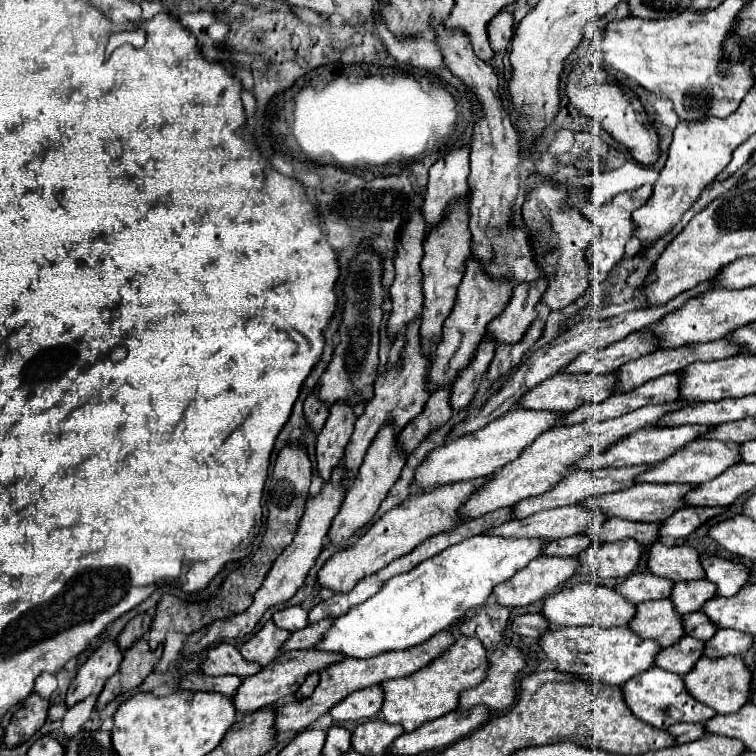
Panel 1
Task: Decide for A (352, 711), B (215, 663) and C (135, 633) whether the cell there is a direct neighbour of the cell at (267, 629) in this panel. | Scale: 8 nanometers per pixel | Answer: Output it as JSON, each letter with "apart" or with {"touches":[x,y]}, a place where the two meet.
{"A":"apart","B":{"touches":[248,660]},"C":"apart"}

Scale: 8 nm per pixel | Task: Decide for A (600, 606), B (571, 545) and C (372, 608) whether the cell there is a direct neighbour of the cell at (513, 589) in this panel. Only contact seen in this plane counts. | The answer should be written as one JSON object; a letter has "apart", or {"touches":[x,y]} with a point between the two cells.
{"A":{"touches":[553,592]},"B":{"touches":[559,556]},"C":{"touches":[516,572]}}

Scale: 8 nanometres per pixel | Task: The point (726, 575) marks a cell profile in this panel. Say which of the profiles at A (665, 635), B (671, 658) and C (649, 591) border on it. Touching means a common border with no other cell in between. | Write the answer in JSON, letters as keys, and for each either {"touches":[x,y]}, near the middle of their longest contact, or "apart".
{"A":"apart","B":"apart","C":"apart"}

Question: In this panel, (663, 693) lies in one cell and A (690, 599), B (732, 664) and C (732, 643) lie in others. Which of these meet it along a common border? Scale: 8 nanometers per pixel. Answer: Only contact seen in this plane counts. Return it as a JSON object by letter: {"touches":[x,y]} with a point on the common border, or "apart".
{"A":"apart","B":{"touches":[695,698]},"C":"apart"}

